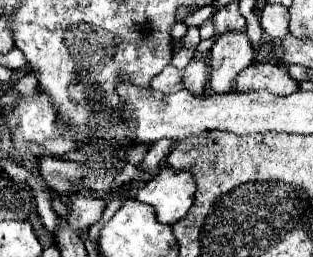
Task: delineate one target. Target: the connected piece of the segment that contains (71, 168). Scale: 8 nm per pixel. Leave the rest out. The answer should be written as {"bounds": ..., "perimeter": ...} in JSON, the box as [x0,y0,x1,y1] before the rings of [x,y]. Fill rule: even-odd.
{"bounds":[38,156,90,194],"perimeter":[[[52,156],[38,158],[38,170],[44,182],[50,186],[50,190],[58,194],[70,192],[76,186],[76,182],[82,180],[82,176],[90,174],[90,170],[82,168],[78,162],[66,162]]]}

